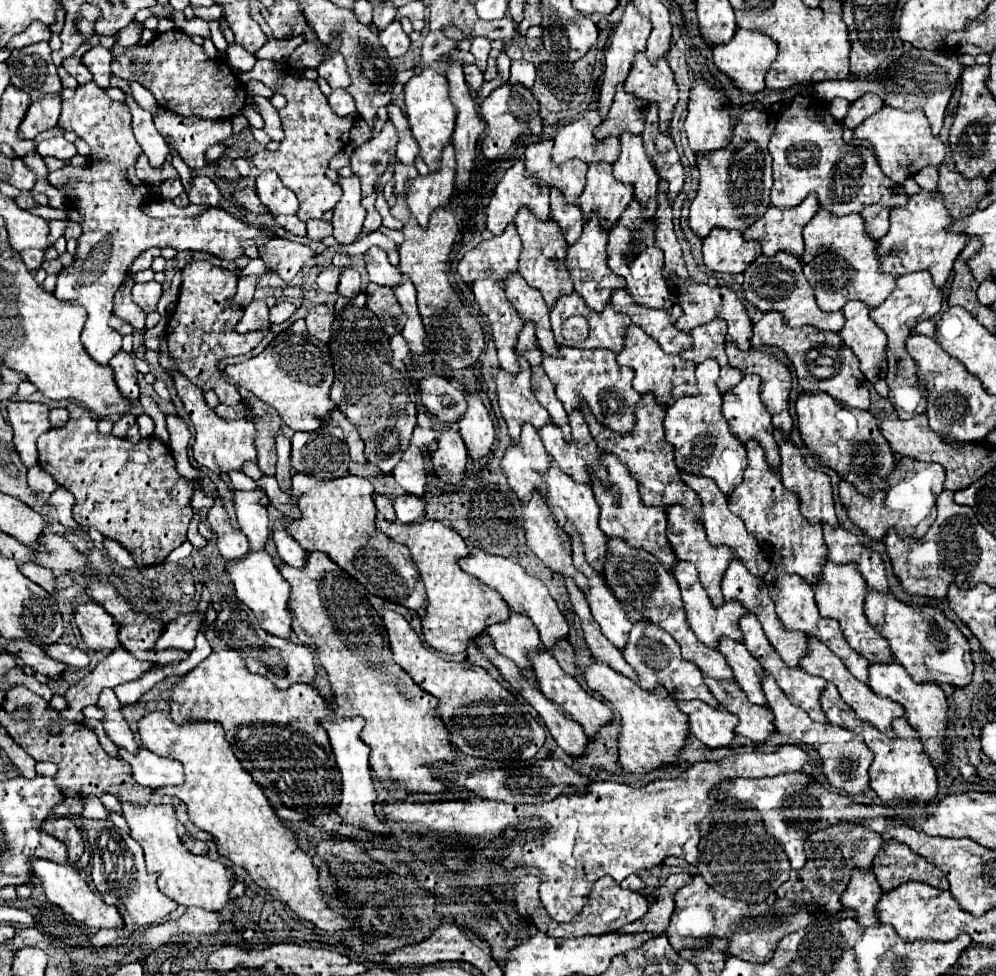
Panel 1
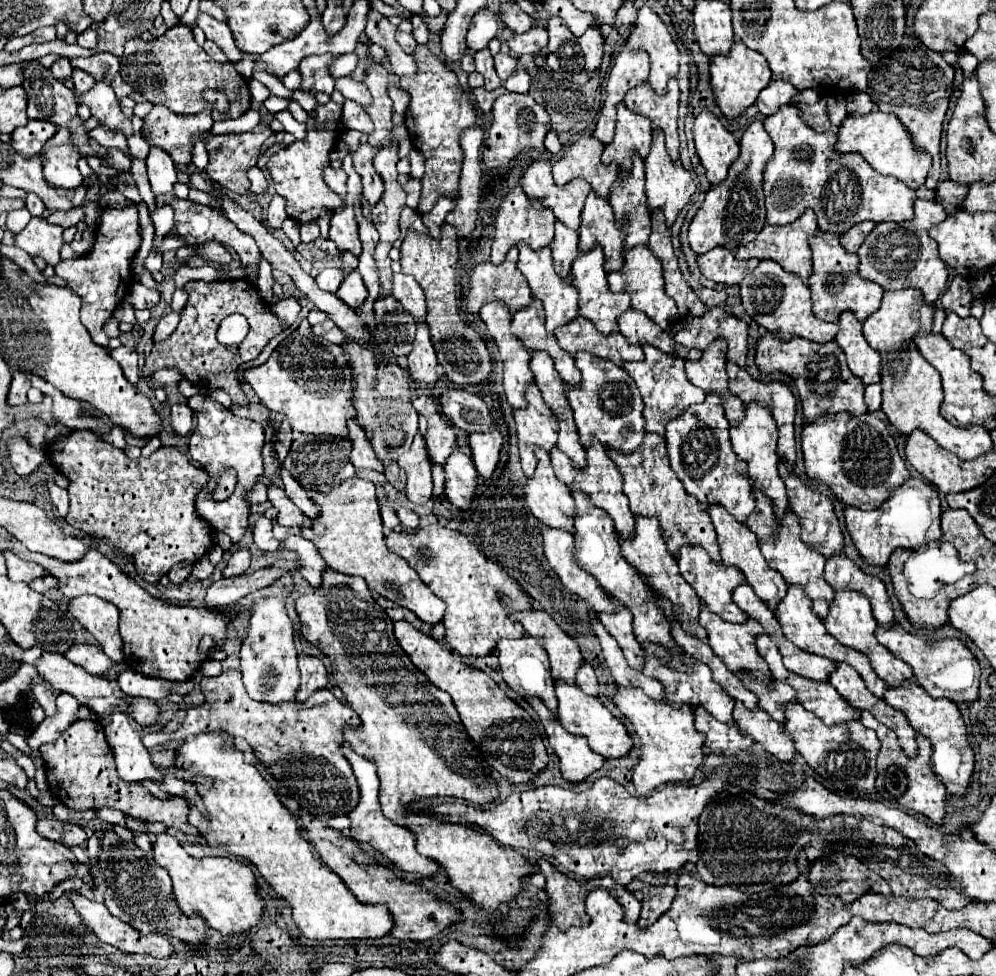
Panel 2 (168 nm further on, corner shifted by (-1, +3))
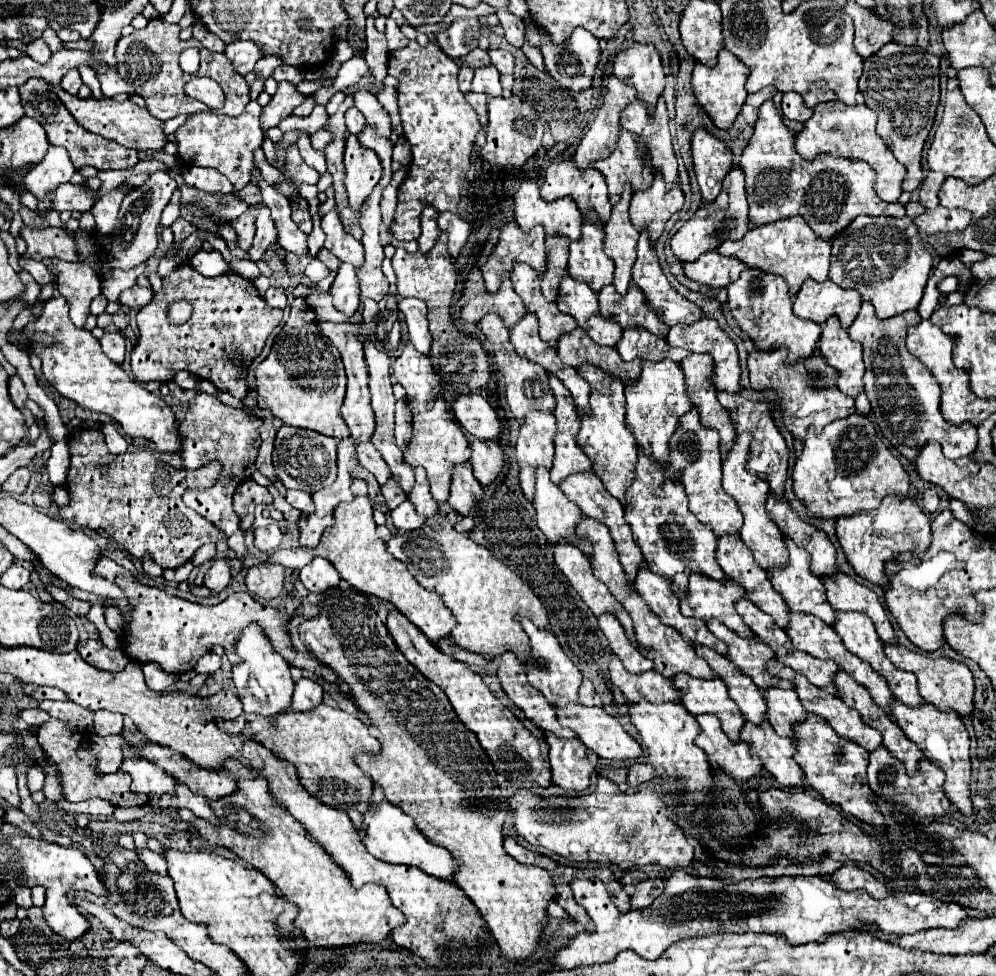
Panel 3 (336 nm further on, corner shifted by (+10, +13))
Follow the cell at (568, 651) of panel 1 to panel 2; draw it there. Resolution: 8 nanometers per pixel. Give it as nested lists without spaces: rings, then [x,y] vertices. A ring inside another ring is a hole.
[[[583,662],[579,666],[575,682],[577,682],[577,686],[581,690],[585,690],[585,694],[589,694],[589,696],[597,696],[599,694],[599,690],[597,690],[597,676],[595,676],[593,666],[589,662]]]

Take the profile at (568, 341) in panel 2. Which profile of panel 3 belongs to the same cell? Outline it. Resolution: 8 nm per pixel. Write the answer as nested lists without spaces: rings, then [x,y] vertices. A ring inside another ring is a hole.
[[[576,328],[558,340],[558,356],[570,368],[592,364],[604,370],[608,376],[620,378],[624,386],[630,384],[630,380],[634,380],[634,376],[638,376],[642,370],[642,362],[624,362],[618,358],[616,348],[602,348],[594,344],[582,328]]]

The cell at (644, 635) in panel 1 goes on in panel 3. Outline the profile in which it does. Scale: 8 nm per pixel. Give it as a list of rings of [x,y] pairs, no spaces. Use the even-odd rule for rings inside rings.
[[[676,674],[672,682],[682,694],[680,702],[692,716],[714,714],[716,718],[720,718],[724,734],[734,742],[740,740],[740,730],[744,726],[744,720],[734,700],[730,700],[728,690],[720,678],[702,680],[702,678],[692,678],[690,674]]]

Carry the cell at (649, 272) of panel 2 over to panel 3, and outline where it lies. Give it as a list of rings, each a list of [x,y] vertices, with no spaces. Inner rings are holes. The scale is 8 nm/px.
[[[610,284],[598,294],[598,302],[600,302],[600,314],[604,318],[614,318],[622,326],[622,330],[642,328],[662,338],[666,338],[670,330],[666,324],[660,322],[658,314],[646,306],[644,294],[638,292],[638,288],[634,286],[628,290],[626,296],[620,296],[616,288]]]

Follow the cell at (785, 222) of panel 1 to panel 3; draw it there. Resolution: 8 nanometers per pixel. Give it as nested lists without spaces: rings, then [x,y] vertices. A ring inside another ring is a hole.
[[[802,216],[784,218],[766,226],[758,226],[748,230],[742,240],[726,240],[716,248],[722,256],[732,256],[744,262],[748,268],[758,268],[762,272],[770,272],[782,276],[788,284],[788,292],[794,298],[806,280],[824,282],[828,278],[830,268],[830,242],[820,240],[804,222]]]

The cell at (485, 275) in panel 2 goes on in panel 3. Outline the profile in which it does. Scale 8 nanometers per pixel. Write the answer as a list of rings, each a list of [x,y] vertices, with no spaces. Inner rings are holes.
[[[510,276],[502,280],[496,294],[484,292],[472,298],[462,310],[462,320],[478,324],[478,320],[482,320],[482,316],[486,314],[500,316],[508,328],[514,328],[514,324],[526,314],[526,306],[522,306],[520,296],[514,292]]]

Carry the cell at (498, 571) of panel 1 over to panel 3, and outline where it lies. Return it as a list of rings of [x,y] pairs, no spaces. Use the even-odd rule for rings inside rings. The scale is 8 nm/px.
[[[522,618],[520,624],[524,626],[528,638],[530,638],[530,644],[532,644],[532,656],[538,658],[538,660],[544,660],[546,666],[540,668],[540,666],[530,666],[528,664],[528,682],[540,690],[544,694],[544,698],[552,704],[552,706],[558,706],[558,704],[578,704],[578,688],[582,684],[582,674],[580,670],[574,666],[574,662],[564,654],[562,646],[558,644],[556,636],[550,632],[550,630],[538,630],[530,620]]]

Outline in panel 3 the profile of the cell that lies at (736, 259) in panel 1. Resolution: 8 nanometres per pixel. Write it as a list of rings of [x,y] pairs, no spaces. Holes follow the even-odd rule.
[[[716,250],[702,254],[698,260],[688,262],[684,266],[686,278],[706,284],[710,288],[726,288],[730,282],[738,280],[740,272],[746,266],[742,266],[740,260],[720,256]]]

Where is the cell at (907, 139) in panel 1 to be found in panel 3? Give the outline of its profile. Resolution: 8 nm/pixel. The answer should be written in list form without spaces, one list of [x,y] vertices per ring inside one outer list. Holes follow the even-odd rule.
[[[822,102],[814,108],[812,118],[804,124],[802,132],[794,138],[796,150],[804,160],[814,160],[818,154],[834,154],[840,158],[862,160],[874,168],[874,190],[886,202],[898,202],[902,194],[902,178],[906,176],[906,168],[894,158],[894,154],[886,148],[882,138],[876,134],[876,112],[868,106],[848,106],[844,102]]]

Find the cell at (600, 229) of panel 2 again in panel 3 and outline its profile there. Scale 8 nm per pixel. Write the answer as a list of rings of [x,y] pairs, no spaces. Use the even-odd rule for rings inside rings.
[[[590,212],[582,224],[582,238],[570,244],[568,272],[576,280],[586,280],[598,294],[604,286],[612,284],[614,262],[604,254],[604,230],[594,222],[596,214]]]

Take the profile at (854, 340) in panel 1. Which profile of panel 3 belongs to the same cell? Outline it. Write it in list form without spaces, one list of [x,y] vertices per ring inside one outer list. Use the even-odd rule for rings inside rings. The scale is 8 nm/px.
[[[834,316],[822,324],[818,352],[838,372],[836,386],[840,392],[850,398],[856,398],[860,392],[864,392],[862,346],[848,338],[848,332],[842,330]]]

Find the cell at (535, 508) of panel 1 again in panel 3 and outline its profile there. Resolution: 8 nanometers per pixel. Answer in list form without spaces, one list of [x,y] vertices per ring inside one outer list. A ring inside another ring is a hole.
[[[566,542],[552,544],[550,548],[554,552],[556,566],[566,574],[568,582],[580,594],[580,598],[586,602],[586,606],[592,610],[592,614],[596,618],[602,616],[602,612],[610,612],[612,616],[616,616],[618,622],[622,624],[630,644],[634,644],[634,648],[636,648],[638,642],[634,640],[634,628],[632,628],[632,620],[630,620],[628,612],[622,608],[622,604],[618,604],[618,600],[614,600],[614,596],[608,592],[608,588],[600,580],[596,580],[596,576],[592,574],[590,560],[576,546],[566,544]]]

